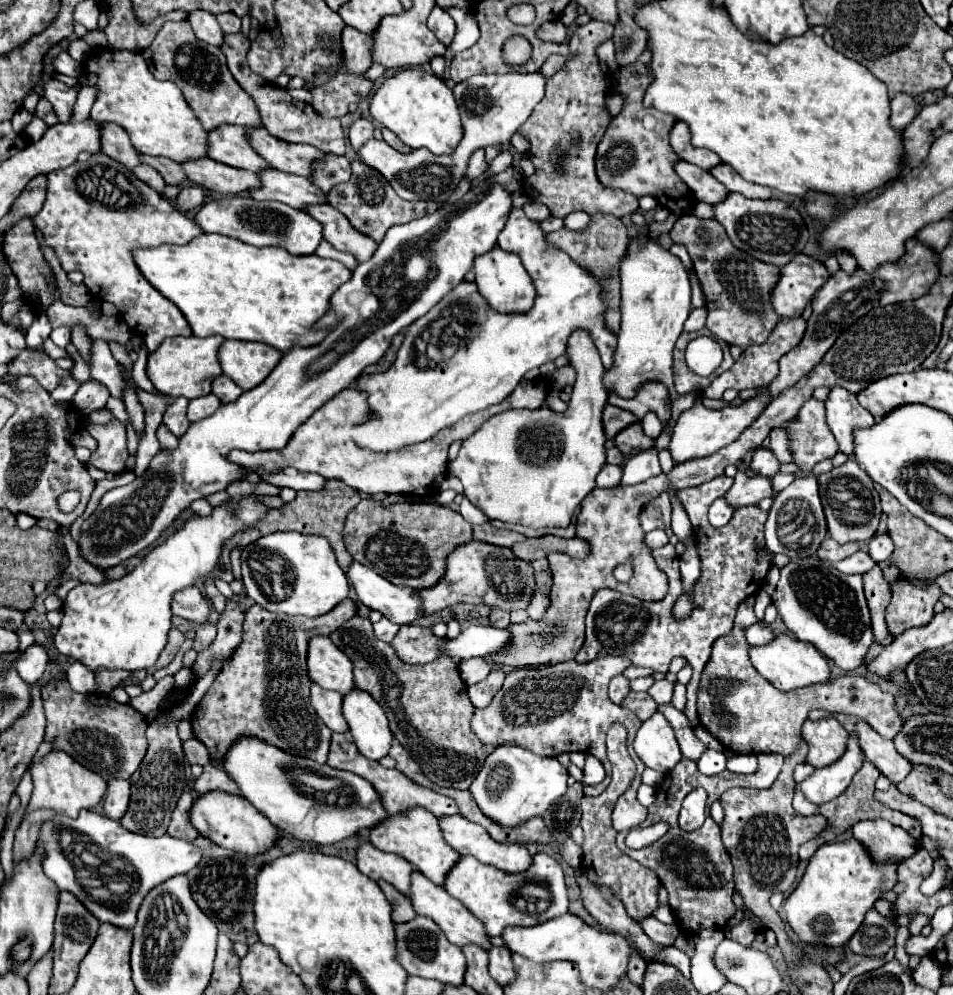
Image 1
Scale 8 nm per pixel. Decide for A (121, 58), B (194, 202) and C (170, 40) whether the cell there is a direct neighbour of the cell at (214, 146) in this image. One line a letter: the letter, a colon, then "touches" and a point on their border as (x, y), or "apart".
A: touches (207, 144)
B: apart
C: touches (229, 124)

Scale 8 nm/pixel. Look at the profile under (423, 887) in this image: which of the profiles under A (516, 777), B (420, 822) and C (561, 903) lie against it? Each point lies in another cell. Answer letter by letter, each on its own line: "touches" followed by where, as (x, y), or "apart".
A: apart
B: touches (428, 878)
C: touches (468, 909)

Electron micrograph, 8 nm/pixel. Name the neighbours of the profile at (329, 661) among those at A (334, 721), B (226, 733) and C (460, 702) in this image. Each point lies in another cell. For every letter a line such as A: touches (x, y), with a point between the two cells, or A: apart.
A: touches (327, 689)
B: touches (307, 653)
C: touches (347, 656)

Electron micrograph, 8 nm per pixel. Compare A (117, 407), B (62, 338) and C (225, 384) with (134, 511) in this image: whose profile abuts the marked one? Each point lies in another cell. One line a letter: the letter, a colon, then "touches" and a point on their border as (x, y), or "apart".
A: apart
B: apart
C: touches (234, 400)

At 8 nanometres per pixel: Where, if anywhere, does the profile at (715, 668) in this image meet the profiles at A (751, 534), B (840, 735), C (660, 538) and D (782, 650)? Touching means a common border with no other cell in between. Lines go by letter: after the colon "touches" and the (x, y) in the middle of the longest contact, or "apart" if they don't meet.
A: touches (720, 636)
B: touches (801, 727)
C: apart
D: touches (774, 685)

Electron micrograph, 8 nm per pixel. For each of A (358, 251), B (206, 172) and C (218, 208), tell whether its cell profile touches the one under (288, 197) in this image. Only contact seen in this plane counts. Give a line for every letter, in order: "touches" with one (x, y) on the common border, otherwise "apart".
A: touches (316, 204)
B: touches (260, 184)
C: touches (278, 201)

